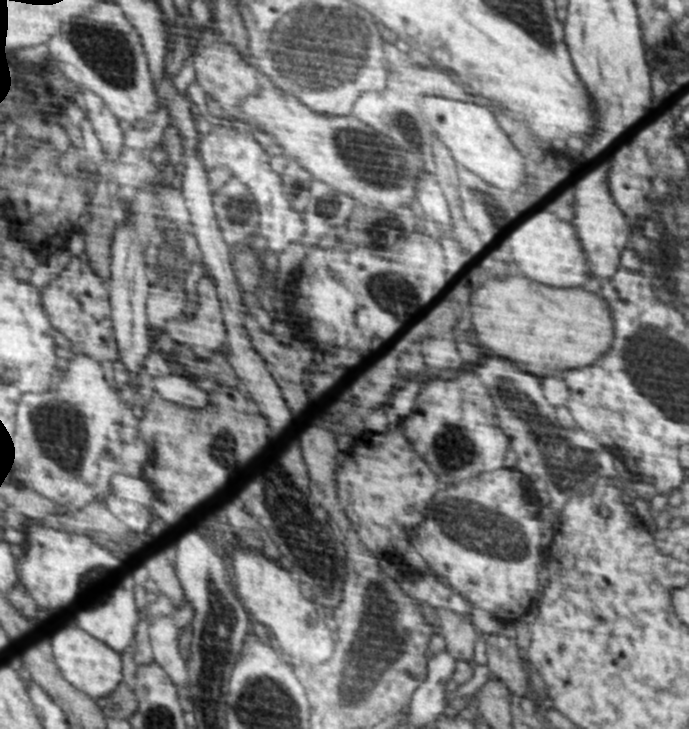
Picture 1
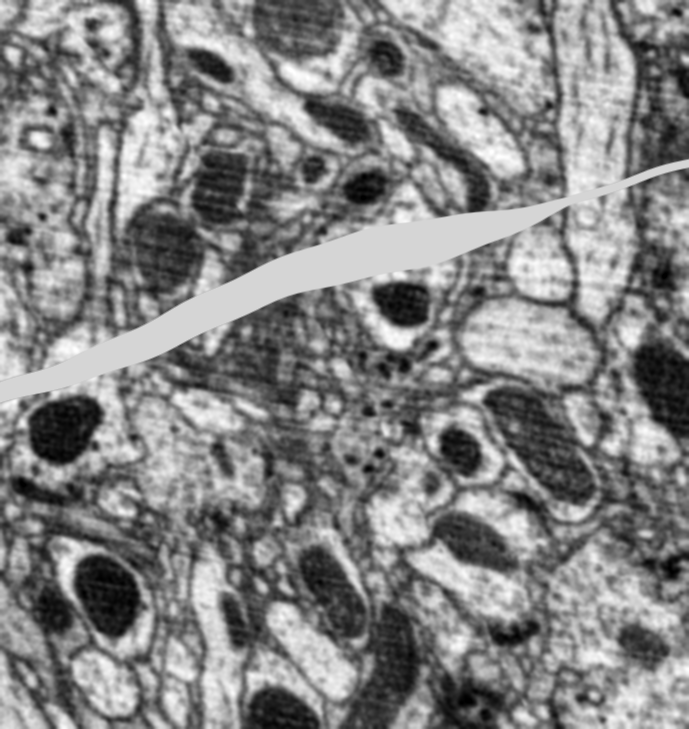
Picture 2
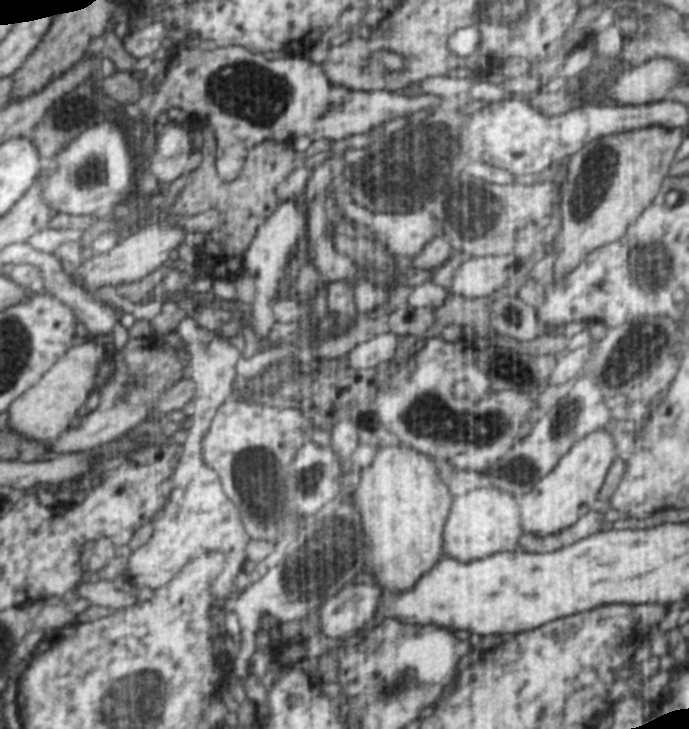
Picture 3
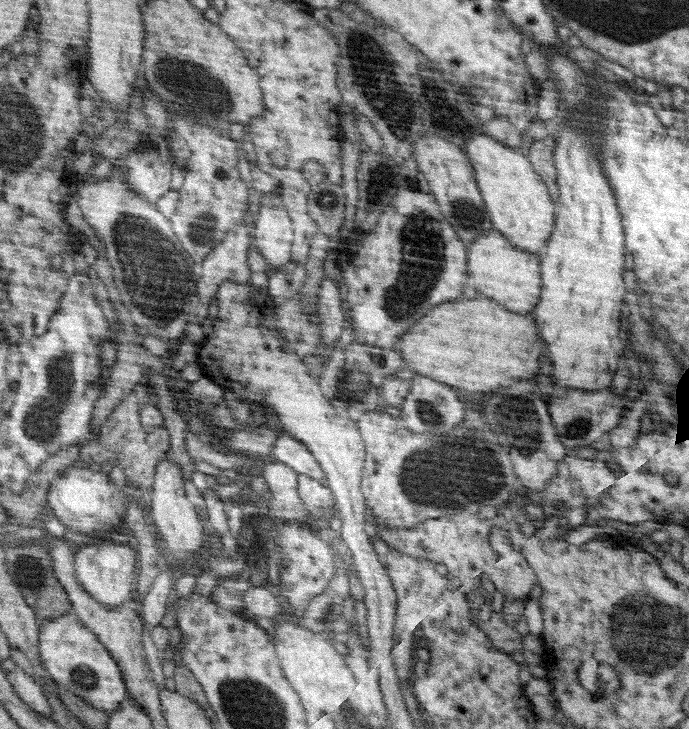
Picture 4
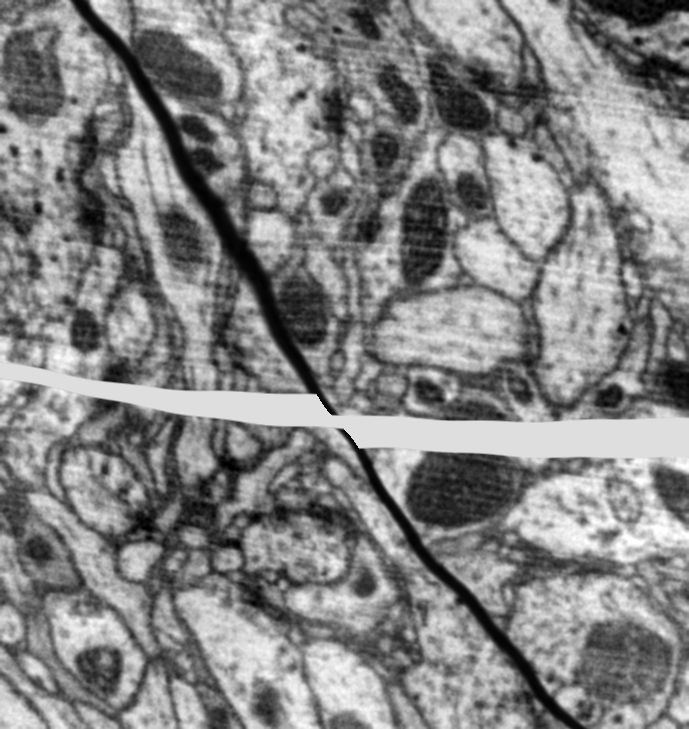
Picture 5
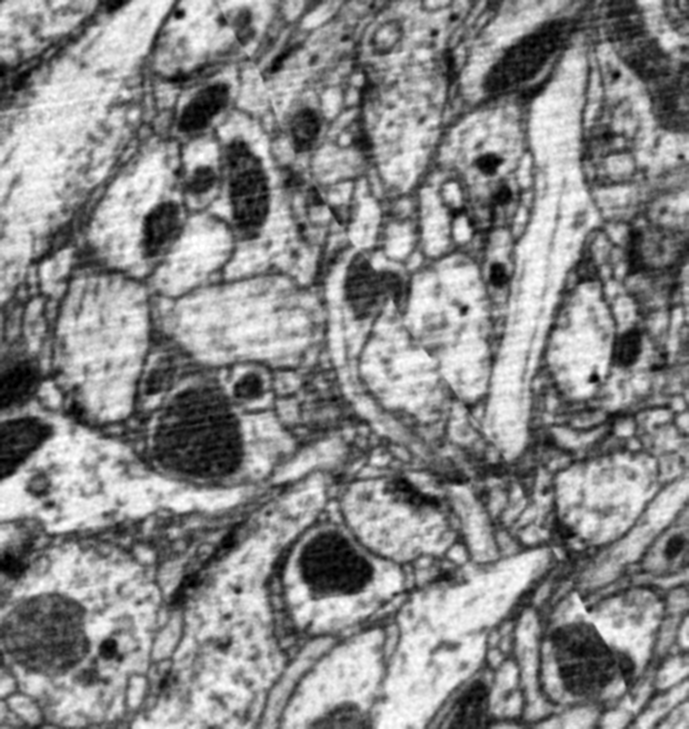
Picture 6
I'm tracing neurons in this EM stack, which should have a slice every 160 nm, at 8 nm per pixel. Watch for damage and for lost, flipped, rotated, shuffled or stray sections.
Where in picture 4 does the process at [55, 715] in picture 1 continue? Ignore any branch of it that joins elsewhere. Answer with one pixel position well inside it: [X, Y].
[25, 687]

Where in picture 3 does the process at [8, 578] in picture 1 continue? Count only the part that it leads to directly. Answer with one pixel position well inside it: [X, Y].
[138, 43]

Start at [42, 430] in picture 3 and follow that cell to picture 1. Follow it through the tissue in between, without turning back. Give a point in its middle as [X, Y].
[273, 598]

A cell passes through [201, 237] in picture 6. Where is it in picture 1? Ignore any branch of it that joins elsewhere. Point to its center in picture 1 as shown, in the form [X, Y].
[545, 248]

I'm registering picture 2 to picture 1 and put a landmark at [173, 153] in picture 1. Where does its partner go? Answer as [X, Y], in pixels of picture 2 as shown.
[168, 138]

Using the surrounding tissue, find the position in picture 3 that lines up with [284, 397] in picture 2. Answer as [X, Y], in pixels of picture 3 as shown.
[320, 297]

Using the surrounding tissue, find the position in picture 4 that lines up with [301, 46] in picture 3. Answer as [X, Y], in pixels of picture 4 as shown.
[13, 352]

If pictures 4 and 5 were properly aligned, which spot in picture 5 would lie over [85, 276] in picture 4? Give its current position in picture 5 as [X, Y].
[115, 247]

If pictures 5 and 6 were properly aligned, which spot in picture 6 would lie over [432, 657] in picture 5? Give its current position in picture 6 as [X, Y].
[262, 638]

